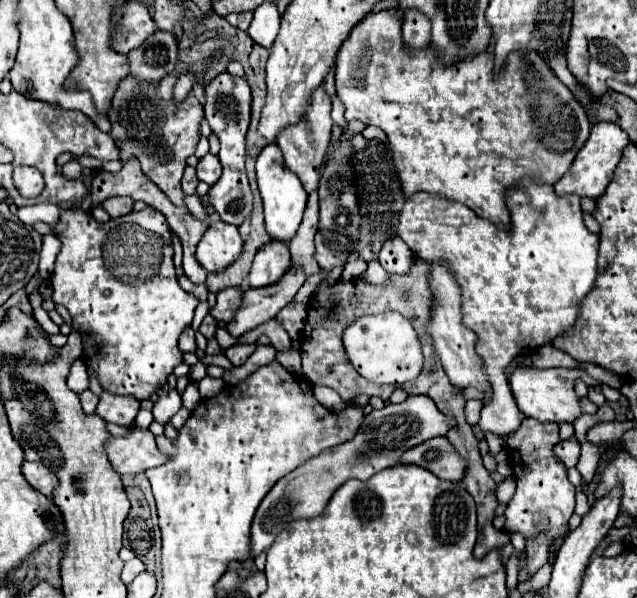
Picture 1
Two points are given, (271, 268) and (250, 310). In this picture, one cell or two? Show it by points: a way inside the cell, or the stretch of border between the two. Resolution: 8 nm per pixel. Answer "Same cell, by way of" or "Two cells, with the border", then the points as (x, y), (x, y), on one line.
Two cells, with the border (247, 288), (262, 289), (263, 286), (275, 285), (275, 282), (278, 282), (279, 278), (282, 278), (283, 274), (286, 274), (287, 270), (292, 268)

